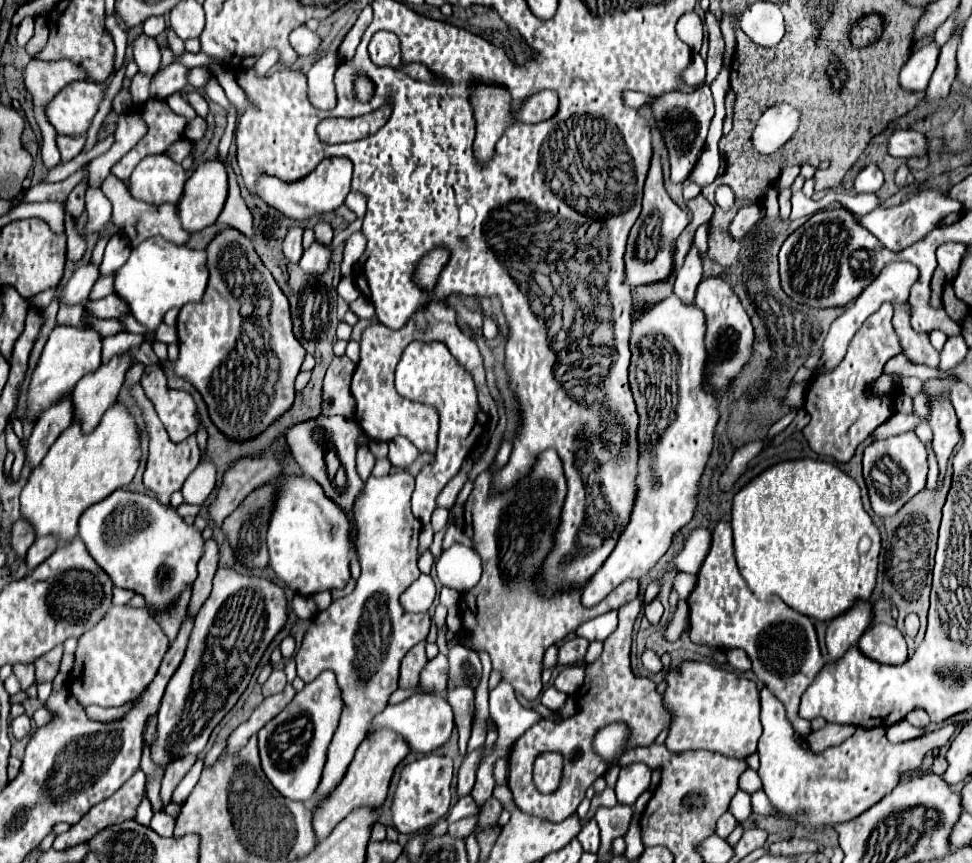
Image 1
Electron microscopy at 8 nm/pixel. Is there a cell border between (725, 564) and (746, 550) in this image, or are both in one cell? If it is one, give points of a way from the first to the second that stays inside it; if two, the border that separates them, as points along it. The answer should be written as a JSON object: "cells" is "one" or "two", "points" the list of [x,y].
{"cells":"two","points":[[731,513],[735,558],[741,576],[745,579],[747,586],[755,594],[775,594],[775,596],[779,596],[785,604],[794,608],[797,612]]}

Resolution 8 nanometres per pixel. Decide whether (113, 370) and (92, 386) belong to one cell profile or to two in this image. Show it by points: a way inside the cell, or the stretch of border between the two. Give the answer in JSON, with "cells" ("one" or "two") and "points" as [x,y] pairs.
{"cells":"one","points":[[102,378]]}

